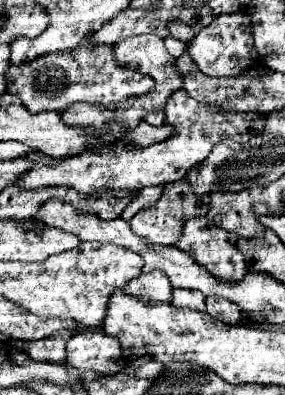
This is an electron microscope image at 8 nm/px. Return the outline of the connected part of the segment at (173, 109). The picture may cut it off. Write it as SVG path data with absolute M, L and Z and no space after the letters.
M177 90L171 94L165 106L163 124L173 126L177 130L177 134L169 136L167 140L147 148L135 148L127 144L127 146L115 146L111 152L79 154L73 158L65 158L63 164L53 164L53 166L35 164L35 168L29 170L23 178L19 178L17 184L25 188L67 186L77 190L79 194L97 194L101 190L117 190L117 188L141 190L145 186L177 182L185 178L189 168L205 160L217 142L221 140L247 142L253 134L265 128L265 120L267 120L267 114L235 112L235 110L223 110L221 106L205 106L203 102L197 102L195 98L191 98L185 90Z

